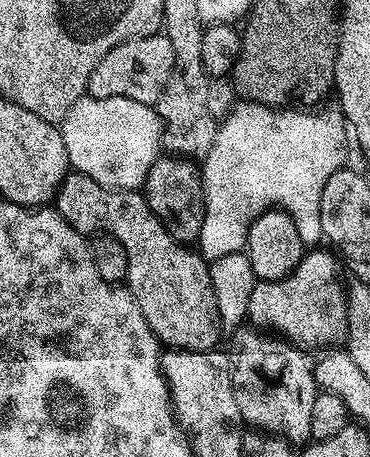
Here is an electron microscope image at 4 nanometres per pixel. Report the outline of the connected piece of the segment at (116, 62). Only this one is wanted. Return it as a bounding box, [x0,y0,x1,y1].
[87,33,172,104]

